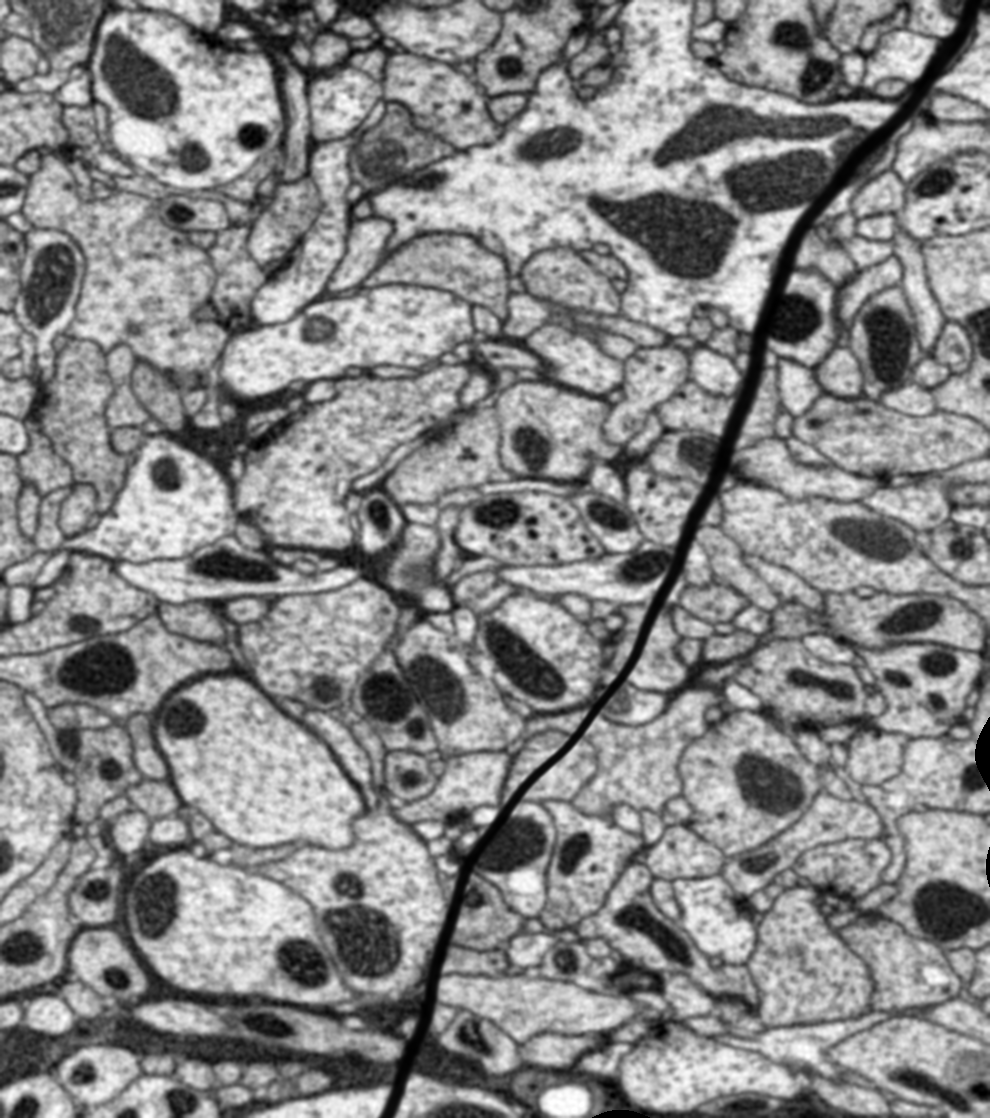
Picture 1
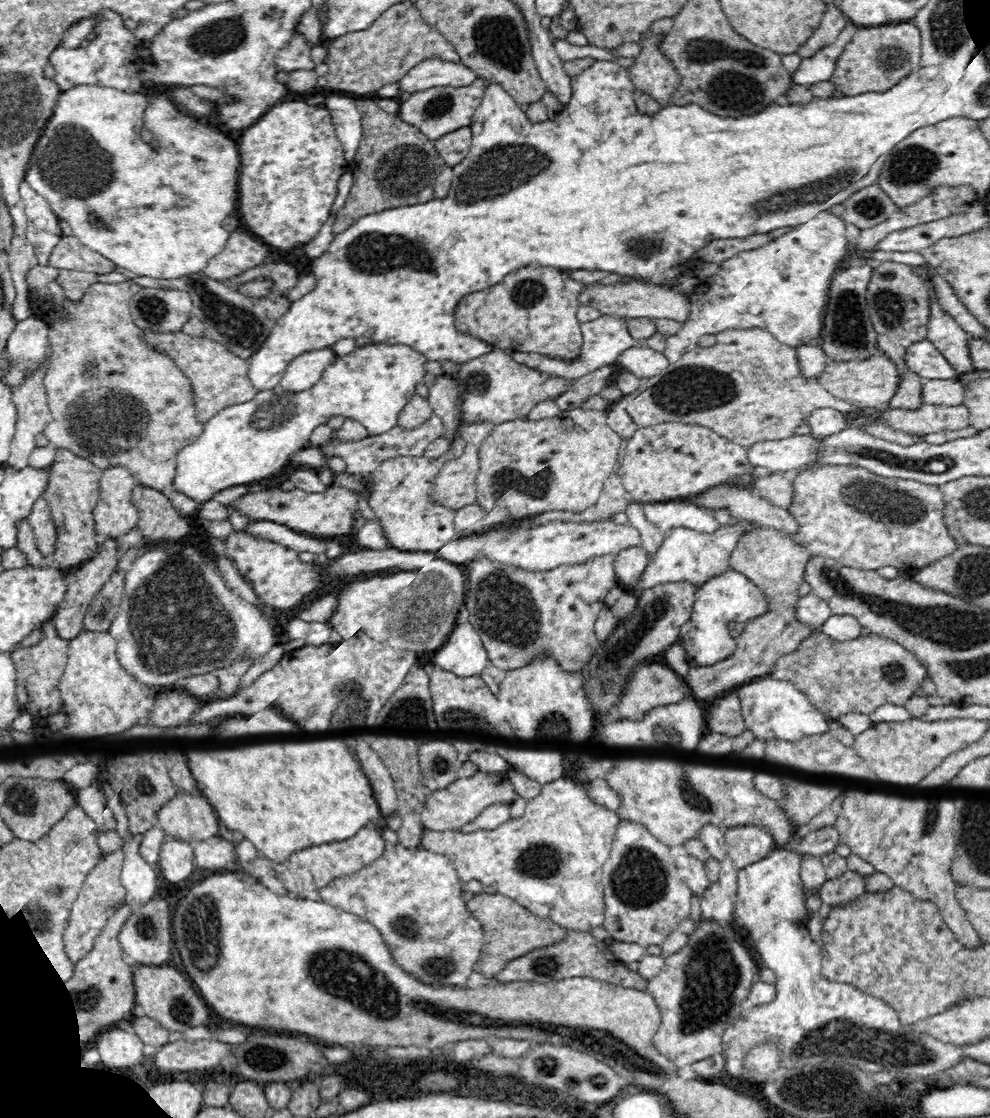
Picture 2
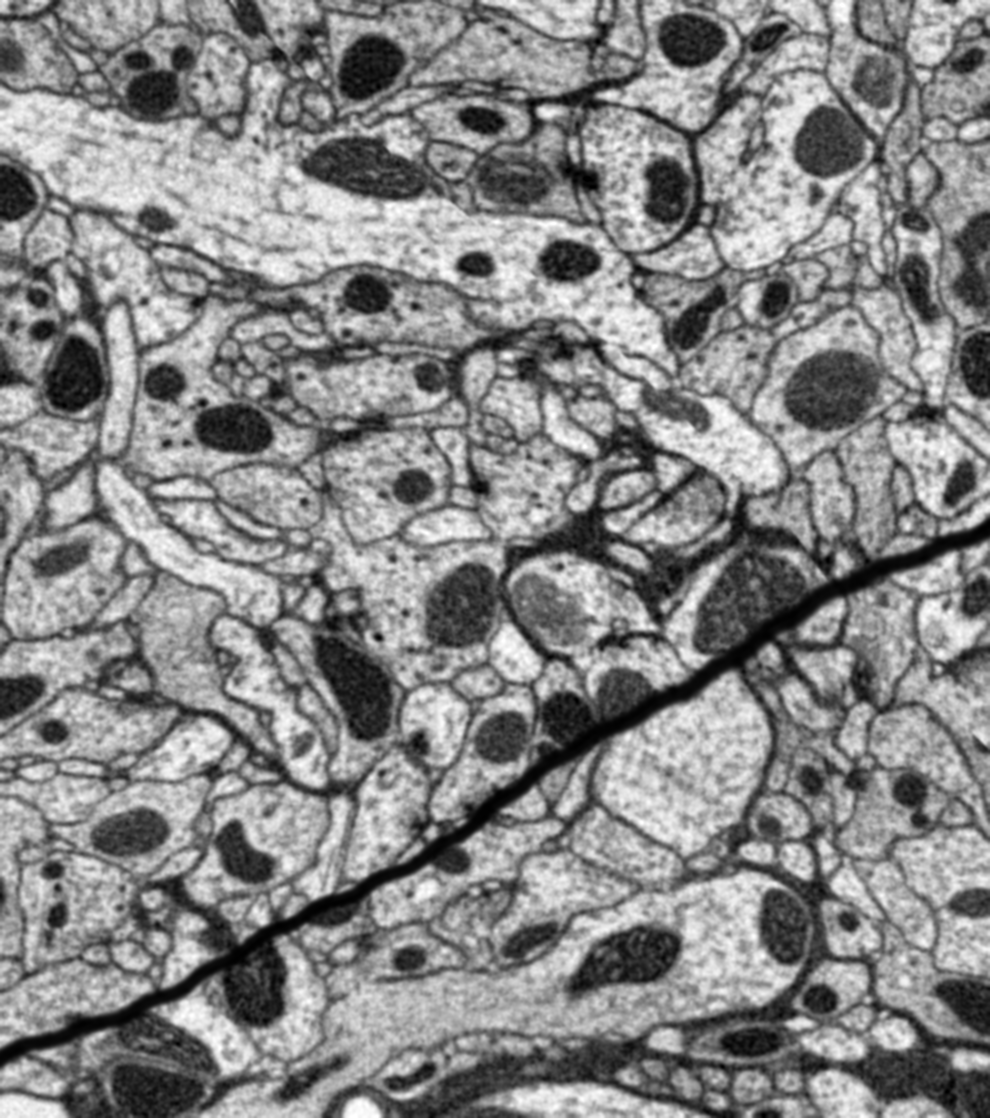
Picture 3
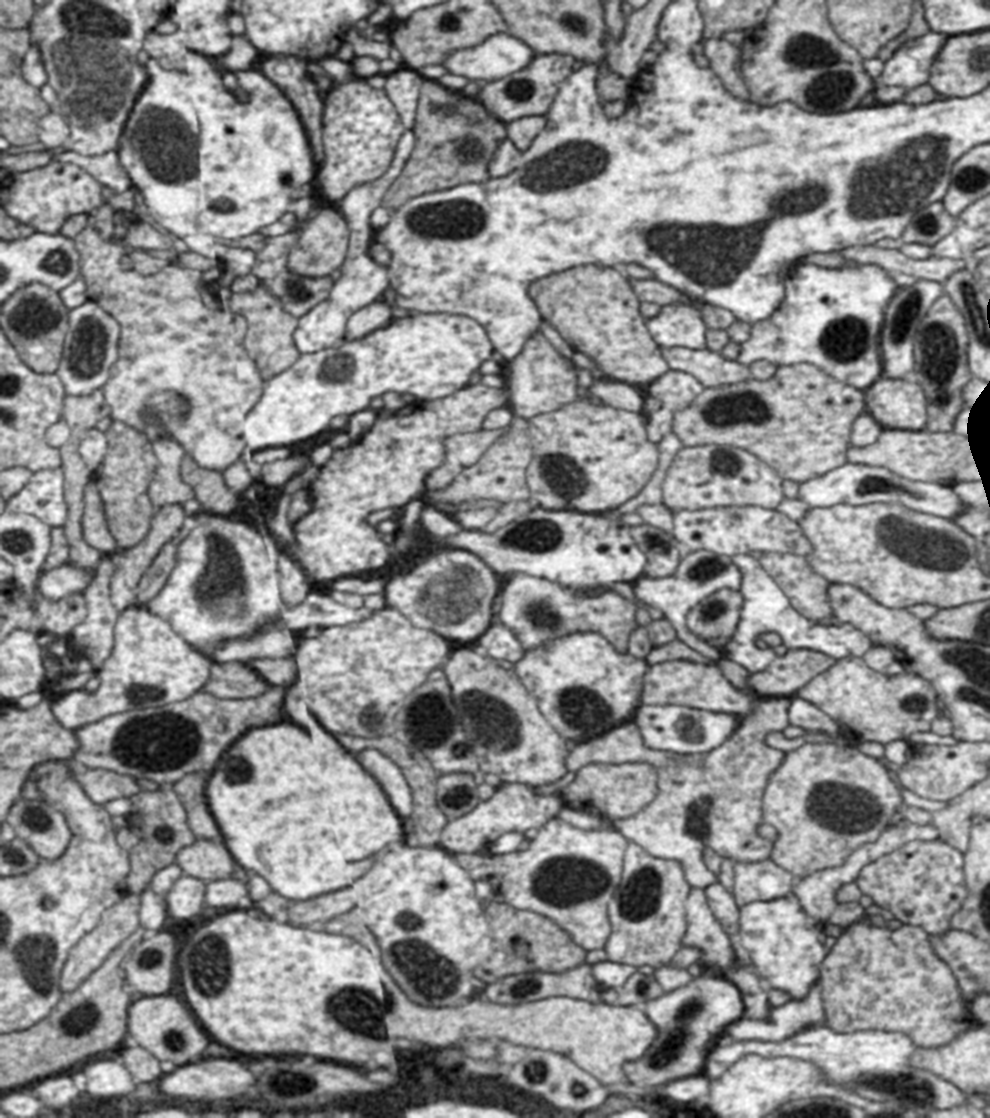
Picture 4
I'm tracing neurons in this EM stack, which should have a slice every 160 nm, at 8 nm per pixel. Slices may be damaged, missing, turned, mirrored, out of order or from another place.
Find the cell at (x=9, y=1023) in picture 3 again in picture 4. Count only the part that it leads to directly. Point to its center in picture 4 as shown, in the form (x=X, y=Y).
(x=873, y=980)

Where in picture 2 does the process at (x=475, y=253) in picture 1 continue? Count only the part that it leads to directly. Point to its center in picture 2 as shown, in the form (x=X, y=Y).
(x=495, y=388)

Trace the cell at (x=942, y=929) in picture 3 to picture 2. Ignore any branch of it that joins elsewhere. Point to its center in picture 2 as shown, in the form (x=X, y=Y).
(x=9, y=902)

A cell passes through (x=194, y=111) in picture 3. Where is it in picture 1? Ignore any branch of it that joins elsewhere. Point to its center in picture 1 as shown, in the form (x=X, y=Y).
(x=777, y=46)

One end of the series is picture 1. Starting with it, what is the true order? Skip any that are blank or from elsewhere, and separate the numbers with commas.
1, 4, 2, 3

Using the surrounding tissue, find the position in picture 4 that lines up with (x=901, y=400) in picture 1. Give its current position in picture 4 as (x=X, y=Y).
(x=950, y=417)

